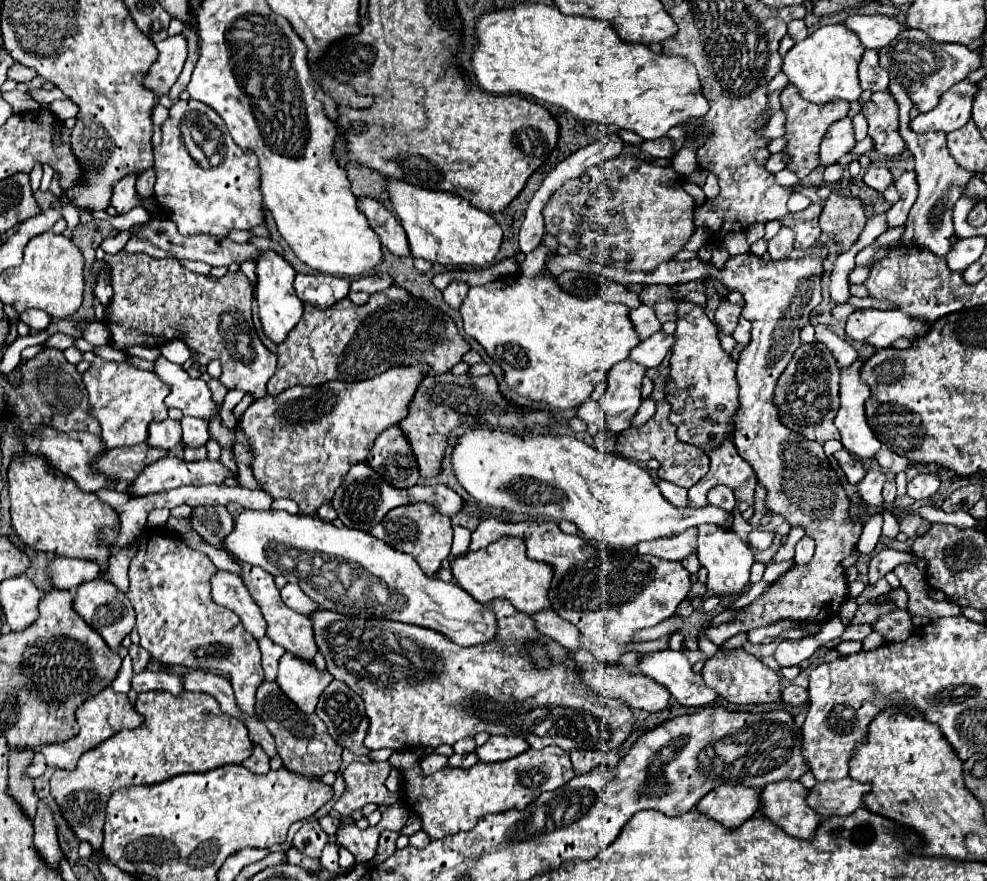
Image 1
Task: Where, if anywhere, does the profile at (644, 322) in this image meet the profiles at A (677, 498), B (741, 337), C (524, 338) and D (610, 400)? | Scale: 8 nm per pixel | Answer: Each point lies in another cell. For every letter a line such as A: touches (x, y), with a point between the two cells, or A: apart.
A: apart
B: apart
C: touches (633, 325)
D: apart

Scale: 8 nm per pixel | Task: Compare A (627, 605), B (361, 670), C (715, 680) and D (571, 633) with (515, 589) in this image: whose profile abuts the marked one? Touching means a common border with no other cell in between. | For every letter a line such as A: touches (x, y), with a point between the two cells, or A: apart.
A: touches (528, 559)
B: touches (511, 604)
C: apart
D: touches (540, 610)

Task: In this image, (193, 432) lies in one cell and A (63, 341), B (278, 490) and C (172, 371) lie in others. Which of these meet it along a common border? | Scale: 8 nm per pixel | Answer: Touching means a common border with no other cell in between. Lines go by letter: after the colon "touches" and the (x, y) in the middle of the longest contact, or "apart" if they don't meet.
A: apart
B: apart
C: touches (196, 417)

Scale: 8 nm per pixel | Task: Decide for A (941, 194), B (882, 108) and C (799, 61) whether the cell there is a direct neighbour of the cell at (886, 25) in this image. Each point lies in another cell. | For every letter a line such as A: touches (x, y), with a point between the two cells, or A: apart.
A: apart
B: apart
C: touches (856, 34)

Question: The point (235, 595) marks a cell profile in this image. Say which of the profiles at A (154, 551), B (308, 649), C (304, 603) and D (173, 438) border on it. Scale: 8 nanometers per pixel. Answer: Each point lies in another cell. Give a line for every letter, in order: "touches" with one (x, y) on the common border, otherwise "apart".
A: touches (229, 608)
B: touches (255, 602)
C: apart
D: apart

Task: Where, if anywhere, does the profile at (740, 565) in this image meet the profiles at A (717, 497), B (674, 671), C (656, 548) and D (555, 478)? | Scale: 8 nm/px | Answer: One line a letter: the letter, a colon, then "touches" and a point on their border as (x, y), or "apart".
A: apart
B: apart
C: touches (697, 539)
D: touches (711, 523)

